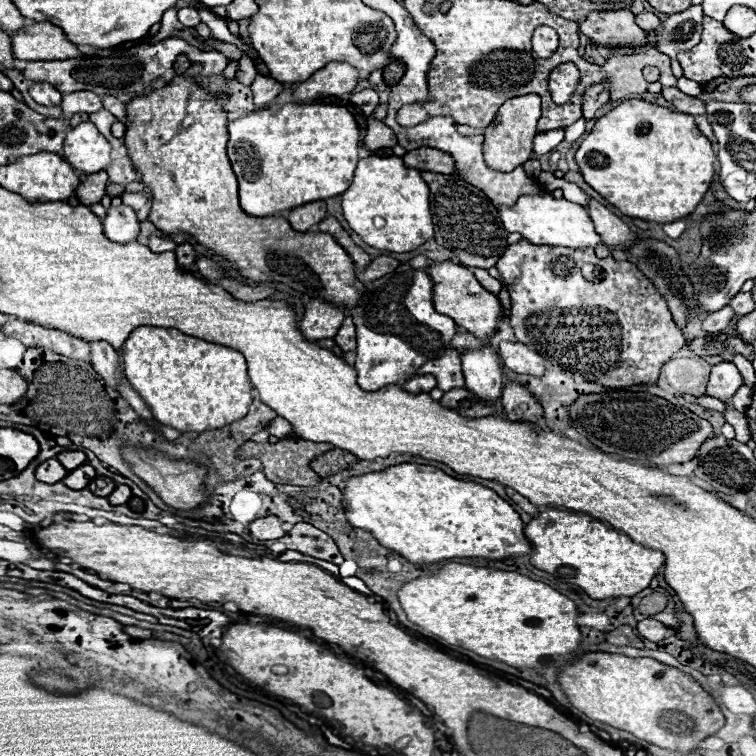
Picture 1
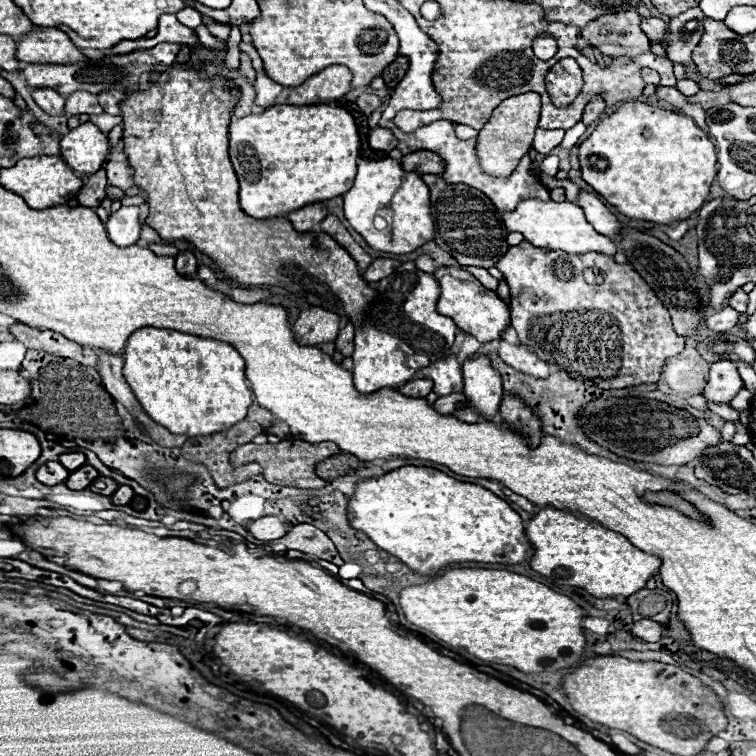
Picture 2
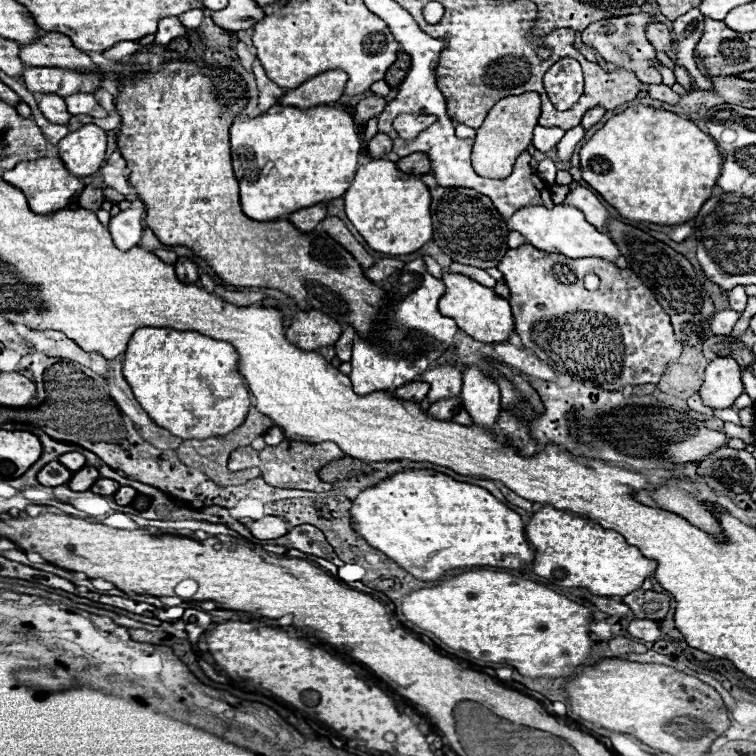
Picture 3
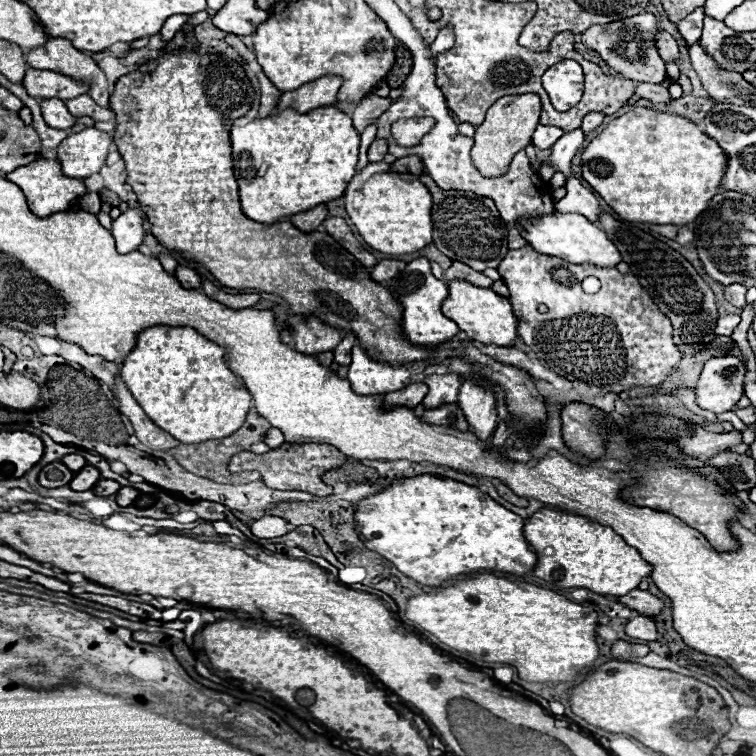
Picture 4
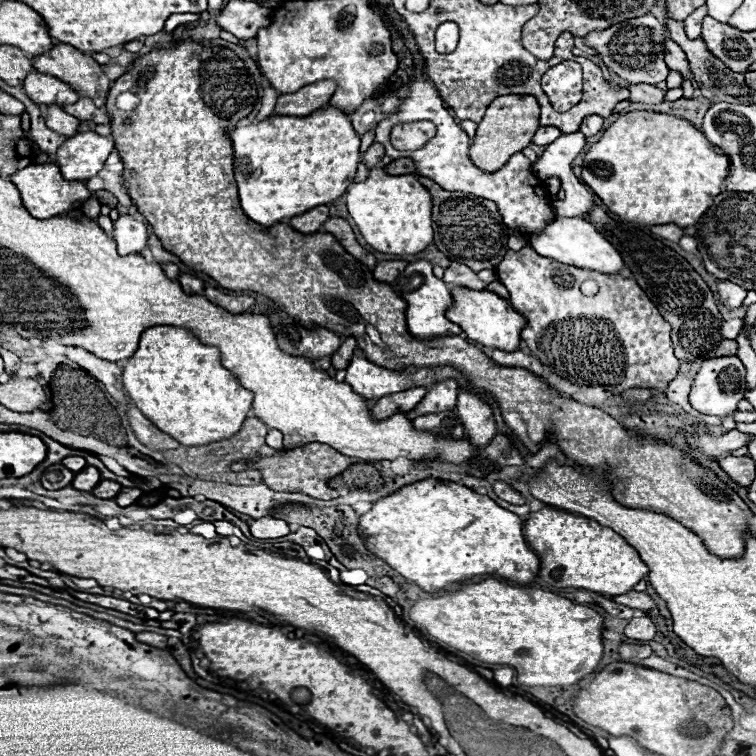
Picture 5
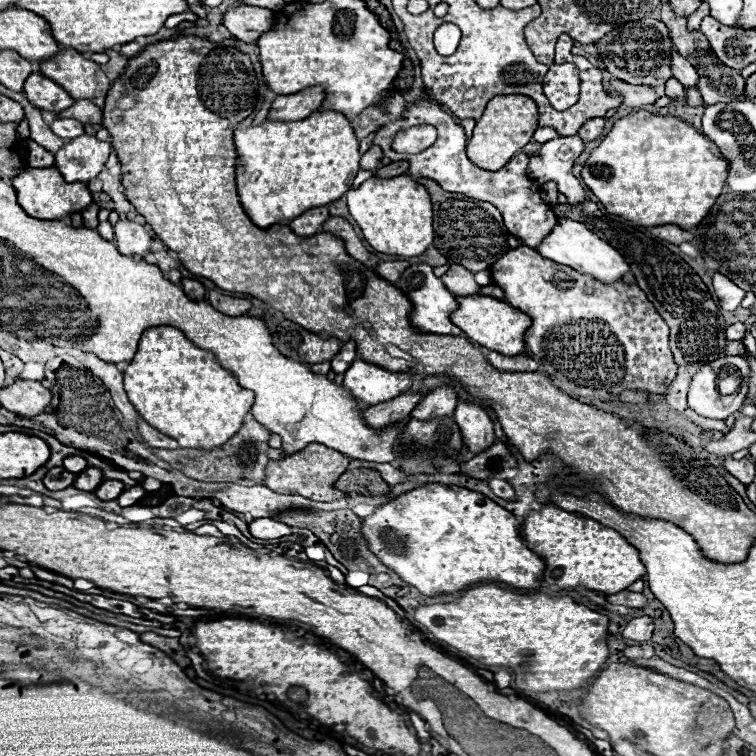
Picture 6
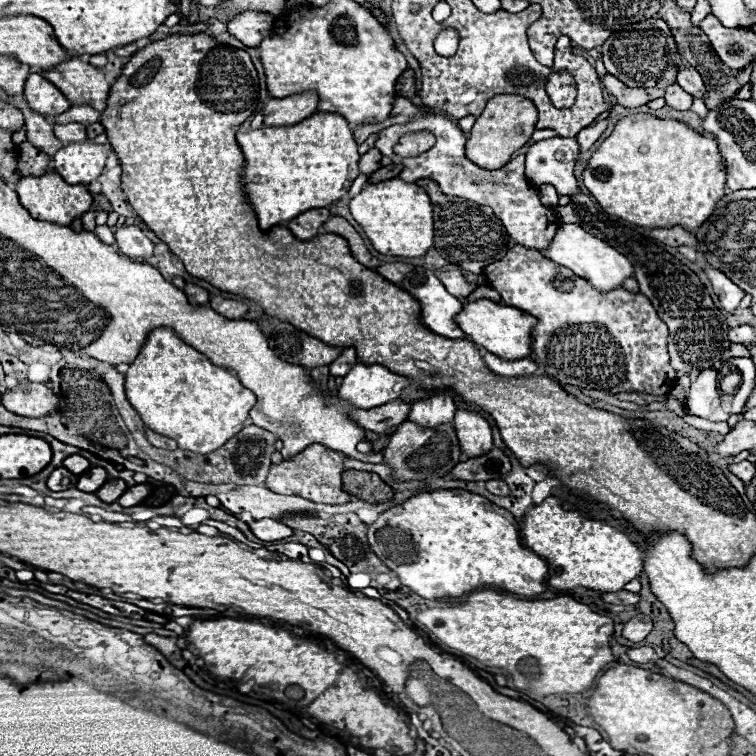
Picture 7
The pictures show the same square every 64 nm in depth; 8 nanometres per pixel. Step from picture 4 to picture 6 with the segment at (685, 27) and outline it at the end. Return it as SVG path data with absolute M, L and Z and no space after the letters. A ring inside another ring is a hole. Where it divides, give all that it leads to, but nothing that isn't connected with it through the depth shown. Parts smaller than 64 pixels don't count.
M702 2L700 8L698 8L694 14L688 16L688 30L698 30L704 16L708 16L708 4L706 4L706 2Z

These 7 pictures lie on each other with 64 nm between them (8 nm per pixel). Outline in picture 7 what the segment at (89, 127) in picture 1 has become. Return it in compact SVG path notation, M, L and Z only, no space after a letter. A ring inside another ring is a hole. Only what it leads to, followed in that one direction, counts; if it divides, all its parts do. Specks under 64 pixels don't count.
M94 140L72 142L54 154L52 166L68 184L90 184L106 164L110 144L94 144Z

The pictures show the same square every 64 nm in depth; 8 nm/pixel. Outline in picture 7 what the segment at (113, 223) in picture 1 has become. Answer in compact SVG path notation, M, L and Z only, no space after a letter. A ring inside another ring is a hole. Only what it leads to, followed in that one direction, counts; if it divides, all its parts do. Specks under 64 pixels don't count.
M120 226L116 230L116 244L122 254L134 260L146 260L152 256L154 244L138 226Z

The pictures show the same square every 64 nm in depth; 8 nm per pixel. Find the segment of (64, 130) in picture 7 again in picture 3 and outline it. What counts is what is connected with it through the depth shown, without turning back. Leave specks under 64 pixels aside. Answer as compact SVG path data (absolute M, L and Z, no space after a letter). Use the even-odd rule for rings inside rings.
M40 94L40 96L38 96L38 106L40 106L40 110L44 112L44 116L46 116L50 122L68 124L70 114L66 112L66 102L64 102L64 98L60 98L60 96L56 96L56 94Z

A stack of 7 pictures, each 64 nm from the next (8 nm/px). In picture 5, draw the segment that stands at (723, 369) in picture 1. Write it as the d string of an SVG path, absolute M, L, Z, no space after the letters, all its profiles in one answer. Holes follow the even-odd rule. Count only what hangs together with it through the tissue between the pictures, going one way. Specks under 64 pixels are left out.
M720 356L704 360L694 378L690 404L704 414L728 416L736 410L746 392L746 368L738 356ZM724 384L734 384L734 392L726 392Z

